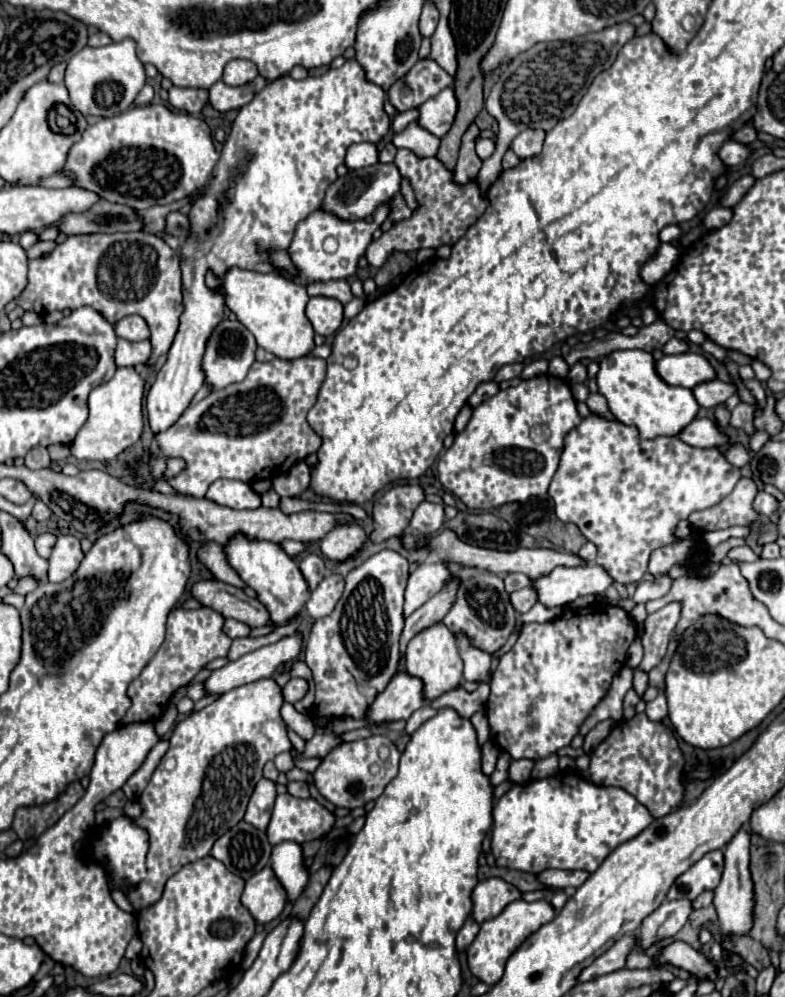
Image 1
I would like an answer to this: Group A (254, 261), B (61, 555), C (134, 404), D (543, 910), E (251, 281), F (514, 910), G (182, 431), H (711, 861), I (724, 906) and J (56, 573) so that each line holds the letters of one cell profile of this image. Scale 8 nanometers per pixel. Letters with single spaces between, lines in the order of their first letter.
A
B J
C
D F
E
G
H
I

